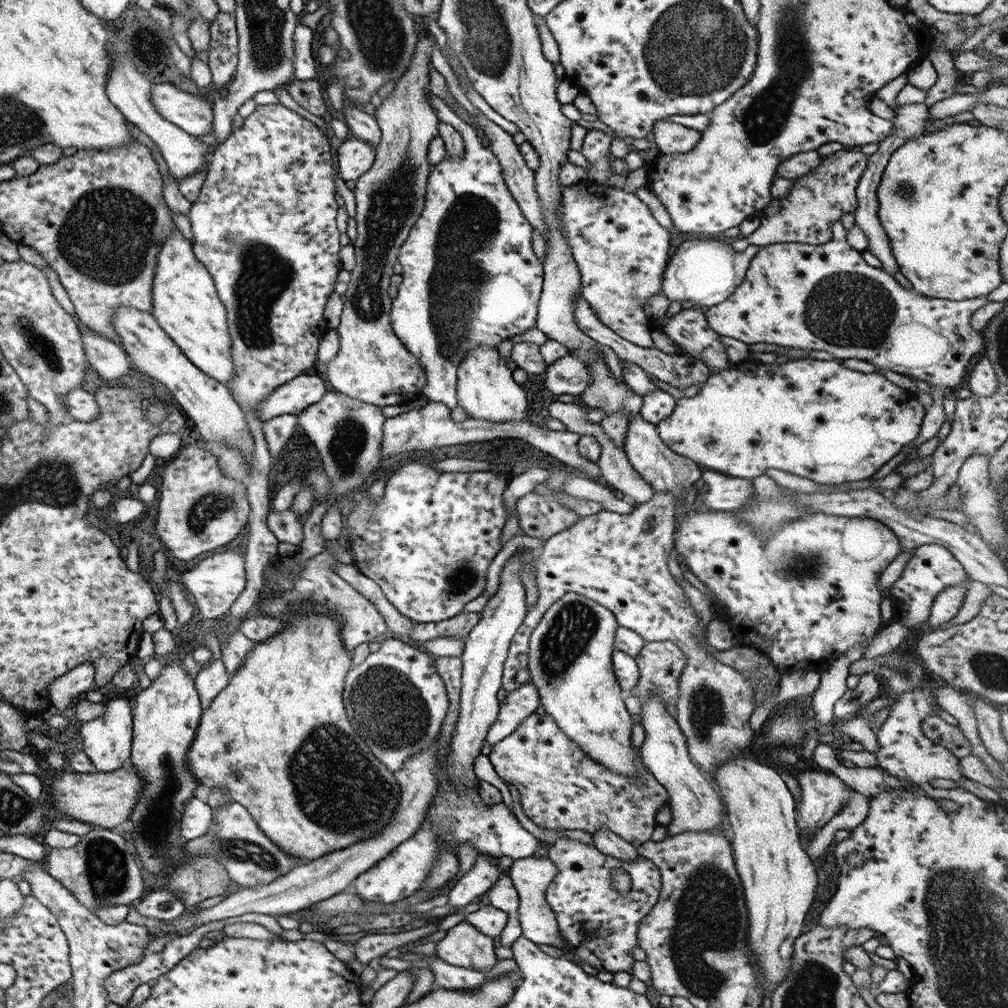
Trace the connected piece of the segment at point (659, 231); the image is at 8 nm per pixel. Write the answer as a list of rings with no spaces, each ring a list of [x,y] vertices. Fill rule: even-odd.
[[[577,182],[561,187],[555,214],[561,220],[563,239],[569,244],[571,258],[579,270],[580,295],[595,312],[595,316],[603,326],[623,340],[640,347],[653,347],[649,336],[650,322],[643,312],[643,304],[651,296],[662,292],[662,272],[668,263],[667,252],[671,241],[668,230],[649,216],[648,208],[635,195],[595,182]]]

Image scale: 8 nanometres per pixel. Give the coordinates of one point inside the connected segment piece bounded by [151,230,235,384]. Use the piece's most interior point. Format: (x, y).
(184, 304)

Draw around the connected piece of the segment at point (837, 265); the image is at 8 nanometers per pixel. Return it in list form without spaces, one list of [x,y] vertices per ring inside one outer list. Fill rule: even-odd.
[[[831,222],[830,230],[830,240],[823,244],[810,245],[795,242],[781,242],[759,247],[745,268],[743,280],[737,284],[735,290],[723,302],[719,302],[715,306],[710,306],[707,311],[703,312],[707,324],[718,336],[735,338],[735,340],[739,340],[743,344],[765,343],[791,349],[799,348],[799,350],[821,350],[821,352],[829,352],[829,354],[832,354],[834,360],[857,358],[857,360],[865,360],[865,362],[869,362],[869,364],[873,364],[873,366],[882,370],[890,370],[911,380],[917,379],[927,382],[930,386],[941,386],[941,388],[945,389],[953,388],[953,386],[957,386],[957,384],[963,382],[968,374],[967,366],[969,366],[971,358],[977,352],[984,349],[984,338],[981,336],[981,331],[976,331],[971,327],[969,318],[971,318],[971,314],[977,308],[981,308],[987,302],[986,296],[969,297],[969,299],[958,301],[924,297],[912,289],[906,289],[899,285],[883,269],[871,267],[865,263],[863,258],[861,258],[861,252],[851,248],[846,243],[846,232],[842,228],[841,222]]]

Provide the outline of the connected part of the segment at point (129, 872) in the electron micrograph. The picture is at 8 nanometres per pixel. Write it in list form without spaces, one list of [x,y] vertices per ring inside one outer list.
[[[94,827],[67,850],[63,847],[51,849],[42,863],[51,878],[61,882],[77,901],[91,911],[104,907],[112,911],[121,904],[132,905],[143,896],[145,885],[141,881],[137,858],[129,846],[125,846],[125,839],[110,829]]]

